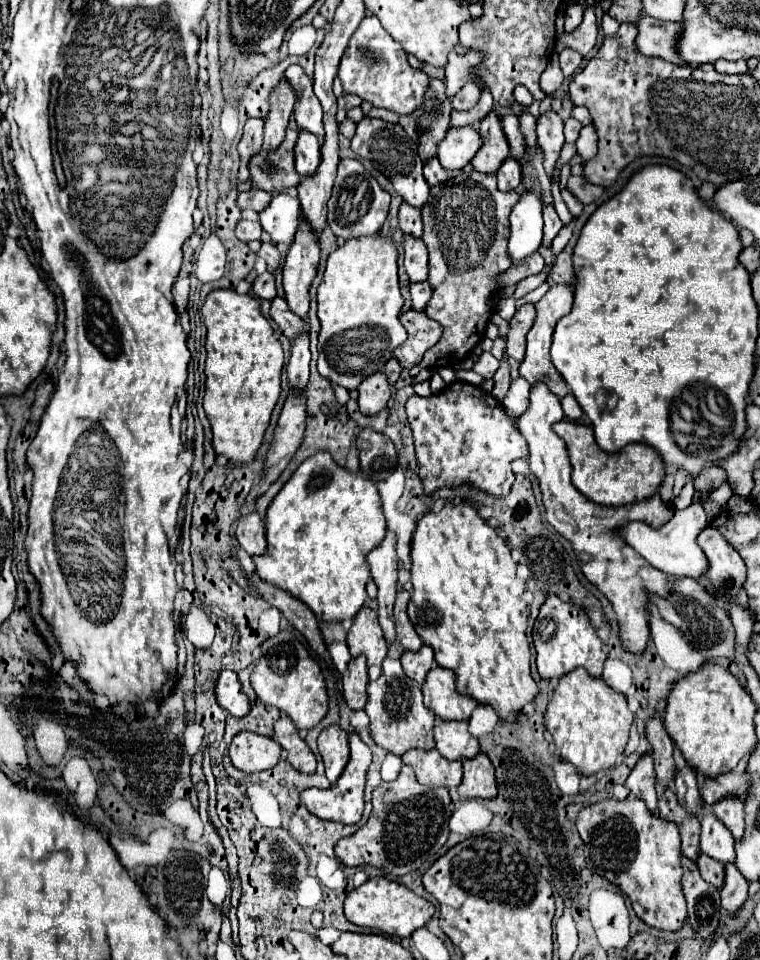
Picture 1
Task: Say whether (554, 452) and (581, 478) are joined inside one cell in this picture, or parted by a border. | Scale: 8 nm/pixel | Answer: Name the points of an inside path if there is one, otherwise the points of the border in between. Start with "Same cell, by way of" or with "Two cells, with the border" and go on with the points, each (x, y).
Two cells, with the border (565, 419), (561, 422), (556, 422), (552, 428), (565, 444), (572, 467), (572, 484), (588, 500), (601, 504), (603, 507), (610, 506)

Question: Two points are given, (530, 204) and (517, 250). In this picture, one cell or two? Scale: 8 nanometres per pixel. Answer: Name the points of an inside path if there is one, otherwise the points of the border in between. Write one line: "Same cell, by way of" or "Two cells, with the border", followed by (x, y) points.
Same cell, by way of (518, 249)

